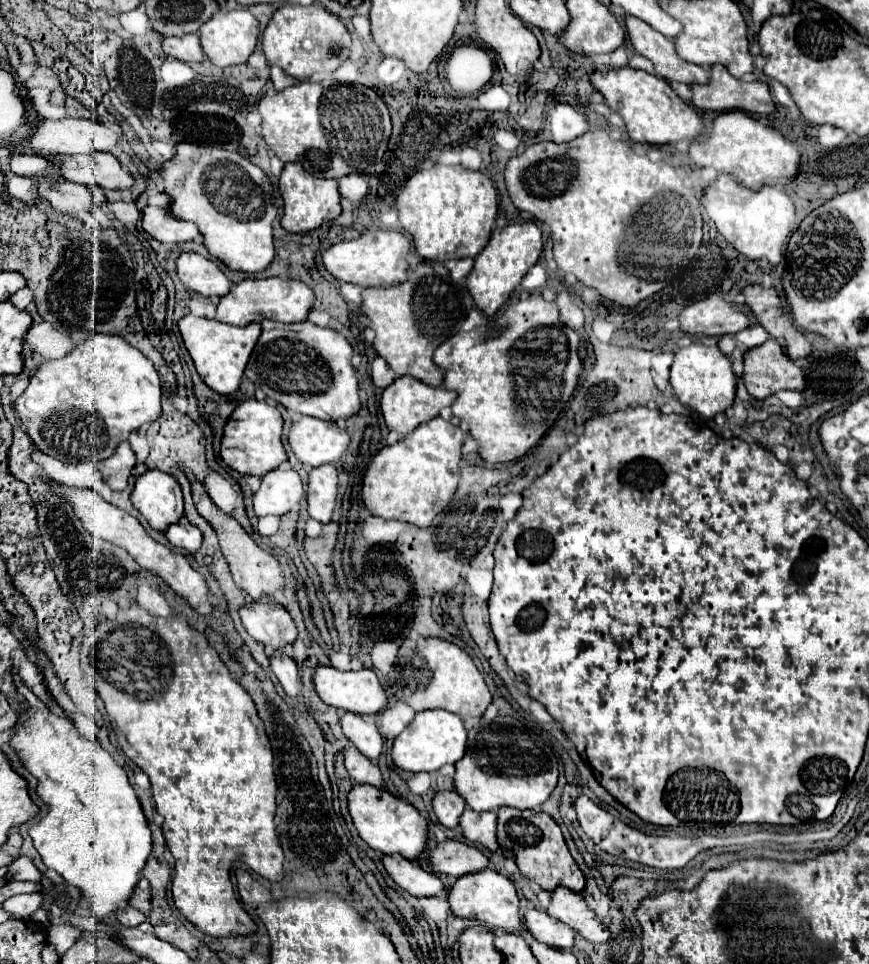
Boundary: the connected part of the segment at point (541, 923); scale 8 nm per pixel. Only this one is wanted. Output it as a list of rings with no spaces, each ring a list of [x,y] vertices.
[[[536,908],[526,910],[524,924],[536,940],[540,940],[548,946],[572,948],[572,944],[574,944],[574,936],[576,936],[574,930],[570,926],[566,926],[564,922],[548,916],[544,910],[536,910]]]

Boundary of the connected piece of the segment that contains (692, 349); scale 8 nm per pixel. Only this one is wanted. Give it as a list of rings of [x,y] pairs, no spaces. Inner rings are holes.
[[[692,342],[686,348],[680,348],[674,356],[674,364],[670,370],[670,384],[676,392],[676,398],[698,412],[700,416],[712,420],[716,414],[726,412],[736,394],[736,376],[732,372],[730,360],[720,352],[718,346],[704,346],[702,342]],[[702,356],[702,362],[700,362]]]

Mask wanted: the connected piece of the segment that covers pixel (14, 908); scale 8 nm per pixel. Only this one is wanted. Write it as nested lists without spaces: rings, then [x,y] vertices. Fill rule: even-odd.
[[[32,892],[32,894],[18,894],[18,896],[10,896],[8,900],[4,900],[4,910],[12,912],[16,918],[28,918],[32,912],[36,912],[42,904],[42,894],[40,892]]]

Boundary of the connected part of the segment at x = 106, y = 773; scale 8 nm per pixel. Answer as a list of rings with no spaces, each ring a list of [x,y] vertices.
[[[12,672],[12,678],[18,694],[22,694],[26,700],[26,708],[20,710],[24,720],[16,722],[10,746],[16,750],[22,766],[38,780],[36,794],[48,806],[46,814],[38,818],[28,834],[34,840],[34,848],[42,856],[44,864],[54,868],[68,884],[80,888],[94,914],[98,918],[106,918],[118,910],[120,902],[128,902],[138,882],[140,870],[150,856],[152,838],[146,816],[124,768],[114,762],[114,758],[98,744],[98,740],[82,738],[68,716],[54,714],[28,686],[24,686],[16,672]]]

